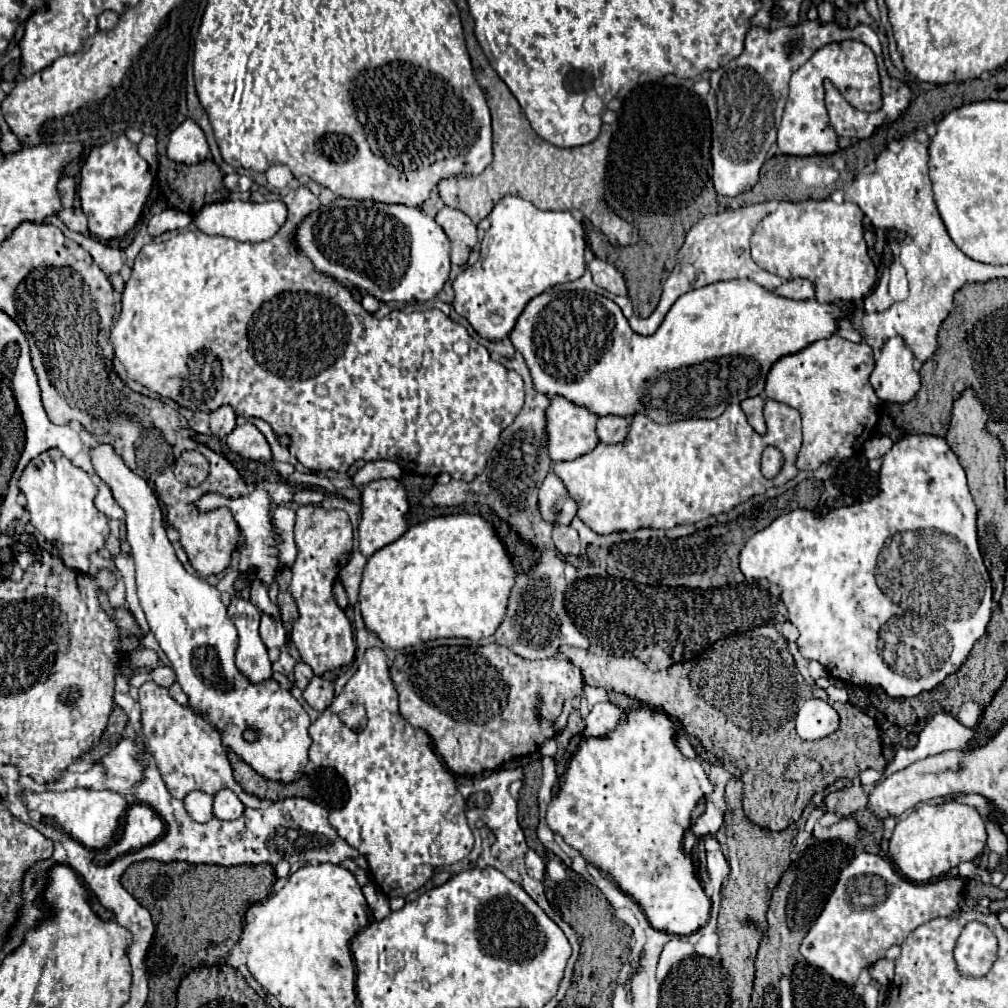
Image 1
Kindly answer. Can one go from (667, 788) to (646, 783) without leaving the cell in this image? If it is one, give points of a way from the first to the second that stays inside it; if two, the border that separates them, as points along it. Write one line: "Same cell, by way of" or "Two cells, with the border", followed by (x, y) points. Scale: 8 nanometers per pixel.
Same cell, by way of (657, 784)

